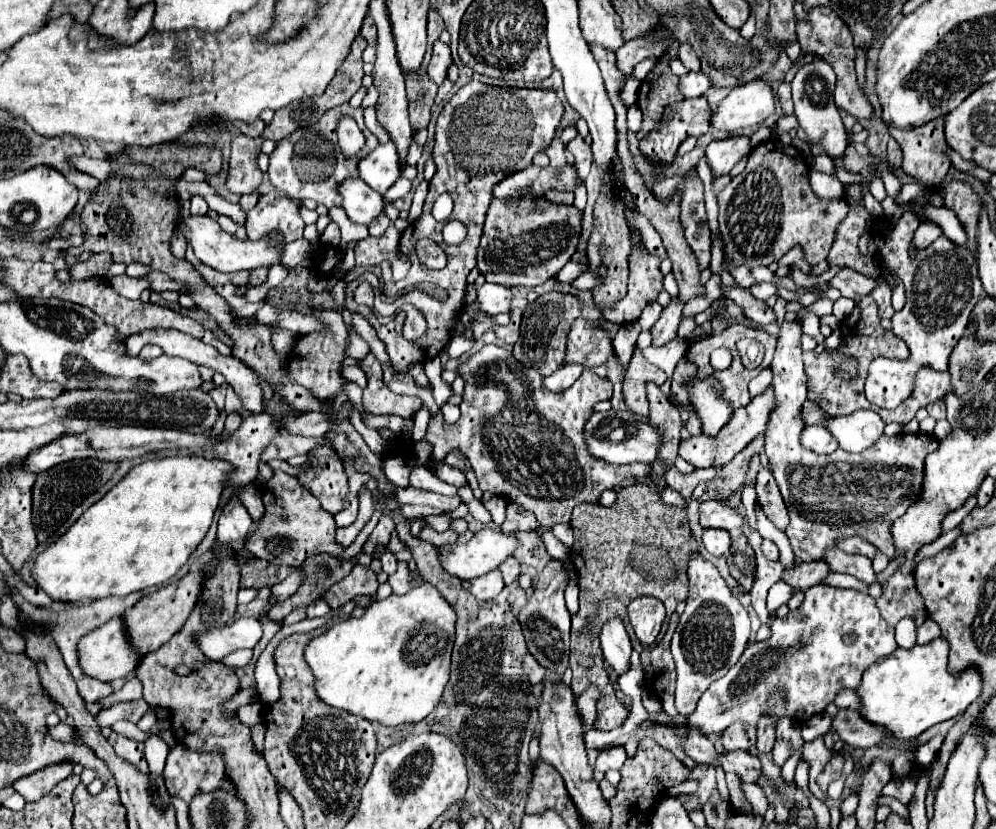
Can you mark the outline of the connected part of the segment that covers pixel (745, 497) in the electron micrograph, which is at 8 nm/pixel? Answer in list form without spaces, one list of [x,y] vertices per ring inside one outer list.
[[[755,485],[744,486],[742,492],[742,505],[744,507],[743,512],[747,515],[749,519],[749,525],[751,529],[756,530],[756,516],[754,512],[754,504],[757,500]]]

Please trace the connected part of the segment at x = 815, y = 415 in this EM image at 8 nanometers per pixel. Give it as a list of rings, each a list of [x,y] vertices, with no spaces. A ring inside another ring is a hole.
[[[805,400],[803,420],[807,426],[825,426],[847,452],[861,452],[873,446],[883,436],[883,420],[873,410],[859,410],[851,416],[831,418],[819,410],[815,402]]]

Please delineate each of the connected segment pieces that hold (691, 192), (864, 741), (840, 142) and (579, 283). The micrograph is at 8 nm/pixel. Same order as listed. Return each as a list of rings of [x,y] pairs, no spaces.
[[[689,176],[685,182],[685,194],[681,202],[681,222],[683,222],[683,236],[687,238],[691,250],[695,252],[695,258],[699,262],[699,272],[703,272],[711,260],[711,240],[709,240],[709,224],[703,202],[703,184],[697,176]]]
[[[847,708],[837,710],[831,728],[839,734],[839,738],[845,744],[849,744],[853,748],[877,746],[879,740],[883,736],[887,736],[887,732],[883,728],[865,722],[855,710],[847,710]]]
[[[813,58],[811,62],[803,64],[793,82],[793,104],[795,104],[795,116],[799,120],[799,126],[807,132],[809,142],[821,144],[829,156],[843,156],[847,148],[847,130],[841,122],[839,108],[835,106],[833,92],[835,92],[835,72],[823,58]]]
[[[587,272],[587,274],[581,274],[579,278],[575,278],[571,286],[573,286],[575,290],[591,290],[591,288],[593,288],[593,282],[595,282],[593,274]]]

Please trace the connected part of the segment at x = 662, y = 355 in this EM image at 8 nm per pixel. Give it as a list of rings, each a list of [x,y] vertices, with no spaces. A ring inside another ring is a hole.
[[[675,336],[671,342],[663,344],[663,346],[649,346],[643,350],[643,356],[655,364],[657,368],[661,368],[669,380],[673,380],[673,372],[675,372],[675,366],[677,362],[683,358],[683,354],[687,352],[687,340]]]

